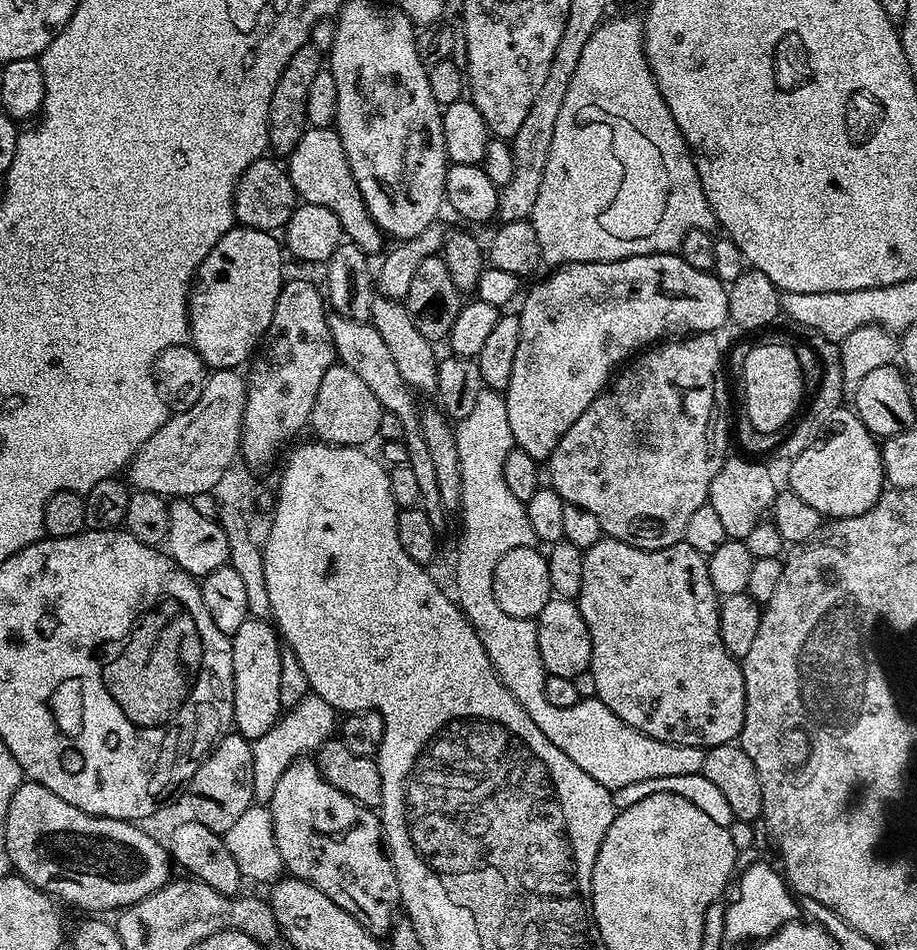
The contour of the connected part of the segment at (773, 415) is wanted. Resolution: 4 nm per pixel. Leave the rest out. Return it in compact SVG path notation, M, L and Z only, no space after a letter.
M791 343L760 344L757 348L750 349L744 356L744 369L740 376L744 379L743 415L748 416L750 422L754 422L754 426L763 432L787 429L806 400L802 366L798 366L795 347Z

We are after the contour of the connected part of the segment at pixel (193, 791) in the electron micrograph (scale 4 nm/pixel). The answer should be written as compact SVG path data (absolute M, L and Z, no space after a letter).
M239 734L221 735L188 781L187 791L191 819L202 822L202 826L207 826L209 830L221 834L228 832L234 822L254 804L254 758L250 741Z

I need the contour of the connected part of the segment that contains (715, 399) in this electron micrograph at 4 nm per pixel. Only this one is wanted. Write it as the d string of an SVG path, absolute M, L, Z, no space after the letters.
M688 334L683 338L661 343L651 350L637 355L611 381L610 386L600 393L600 397L588 407L582 414L582 418L578 418L578 422L574 422L574 426L570 426L570 430L566 430L562 442L558 442L554 454L547 461L547 475L548 472L552 475L552 480L550 480L551 487L555 488L558 495L563 498L565 505L571 506L573 509L576 507L581 508L584 512L589 512L596 519L597 526L604 531L601 533L605 537L621 540L635 548L665 548L671 544L678 544L683 541L686 526L690 522L694 510L698 510L698 506L708 503L710 482L714 482L714 474L718 474L718 470L730 455L730 449L728 449L728 436L730 440L728 384L724 381L724 364L720 361L720 344L716 339L717 337L712 334Z

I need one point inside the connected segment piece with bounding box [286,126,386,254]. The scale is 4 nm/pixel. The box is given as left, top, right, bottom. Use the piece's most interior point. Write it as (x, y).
(318, 169)

